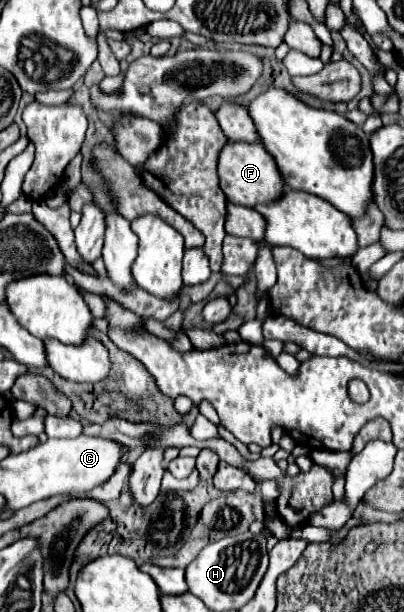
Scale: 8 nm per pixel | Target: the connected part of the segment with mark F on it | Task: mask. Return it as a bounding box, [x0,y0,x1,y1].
[218,141,282,207]

